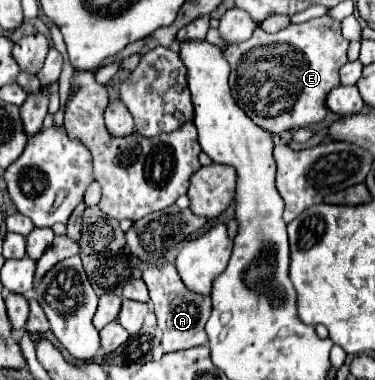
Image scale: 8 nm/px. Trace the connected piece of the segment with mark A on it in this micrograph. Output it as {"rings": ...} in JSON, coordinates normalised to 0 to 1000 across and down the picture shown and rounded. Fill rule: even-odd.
{"rings":[[[459,692],[395,697],[379,718],[379,734],[395,750],[400,787],[405,787],[405,803],[411,803],[411,824],[421,834],[421,861],[432,871],[437,929],[544,908],[555,897],[544,855],[549,855],[549,845],[560,834],[560,813],[565,813],[560,782],[539,782],[539,776],[523,776],[523,771],[501,766],[491,755],[485,734],[475,729],[475,713]]]}

